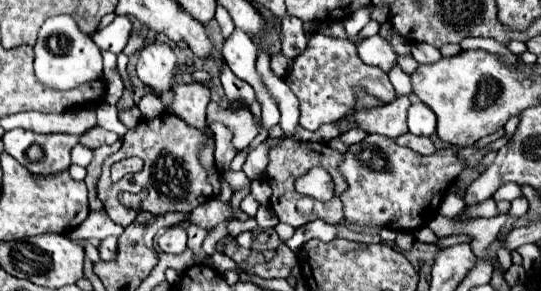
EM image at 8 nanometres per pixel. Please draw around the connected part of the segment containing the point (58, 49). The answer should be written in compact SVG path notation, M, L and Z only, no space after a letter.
M51 16L43 22L35 42L35 76L53 90L71 90L103 76L103 60L95 42L79 30L71 16Z

